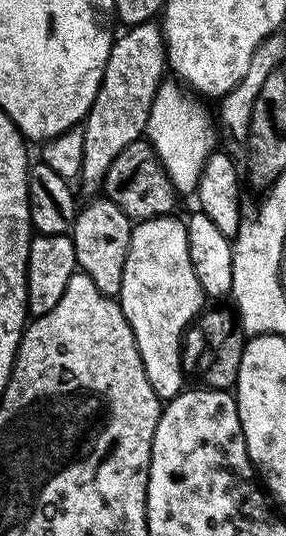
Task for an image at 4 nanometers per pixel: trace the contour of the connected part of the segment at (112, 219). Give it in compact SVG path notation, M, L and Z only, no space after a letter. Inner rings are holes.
M95 197L87 206L83 205L74 218L72 237L76 248L78 270L90 277L100 292L111 296L121 295L124 284L124 260L128 260L128 244L132 220L111 198Z

